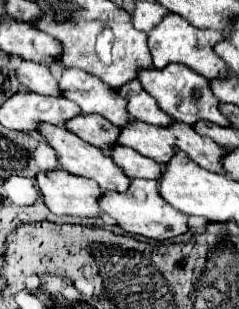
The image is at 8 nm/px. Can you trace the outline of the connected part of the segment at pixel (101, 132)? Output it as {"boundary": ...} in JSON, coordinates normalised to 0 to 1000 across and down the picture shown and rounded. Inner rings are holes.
{"boundary":[[[347,369],[280,395],[280,414],[347,447],[356,460],[423,479],[423,485],[464,485],[490,466],[490,447],[506,434],[506,414],[448,395],[448,382],[414,369]]]}

